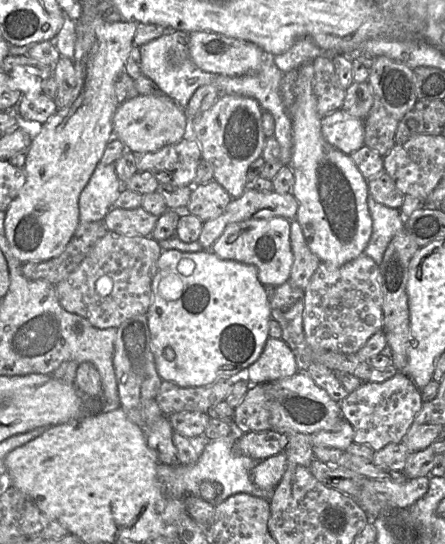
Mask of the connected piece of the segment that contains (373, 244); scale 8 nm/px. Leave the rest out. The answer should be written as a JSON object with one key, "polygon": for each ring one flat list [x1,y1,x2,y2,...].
{"polygon":[[370,194,367,203,372,218,372,235,364,254,379,266,391,240,401,230,406,229,406,219,400,210,378,203]]}

